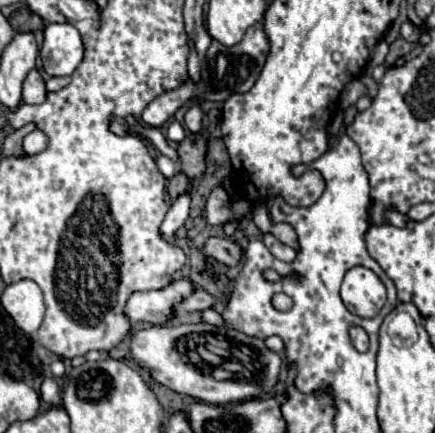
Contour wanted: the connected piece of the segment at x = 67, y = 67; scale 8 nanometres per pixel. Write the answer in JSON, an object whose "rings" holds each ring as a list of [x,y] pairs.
{"rings":[[[48,23],[44,29],[44,45],[40,57],[48,75],[72,75],[80,65],[84,45],[72,23]]]}

